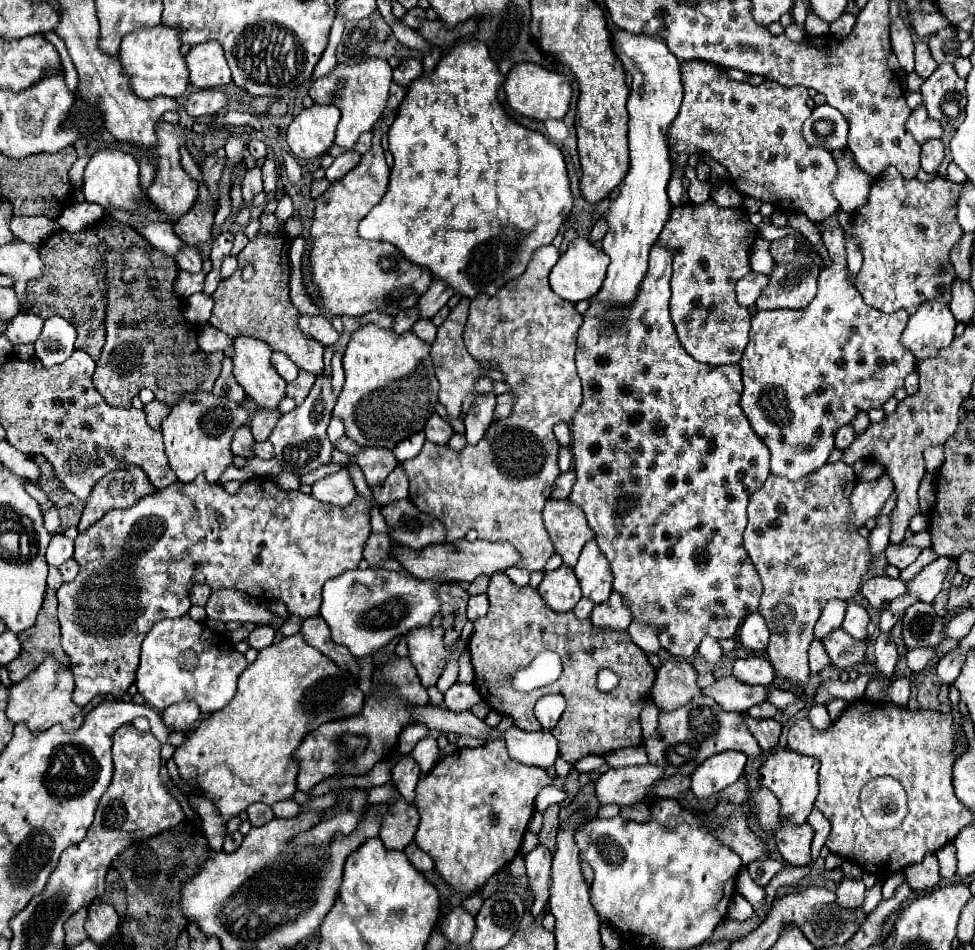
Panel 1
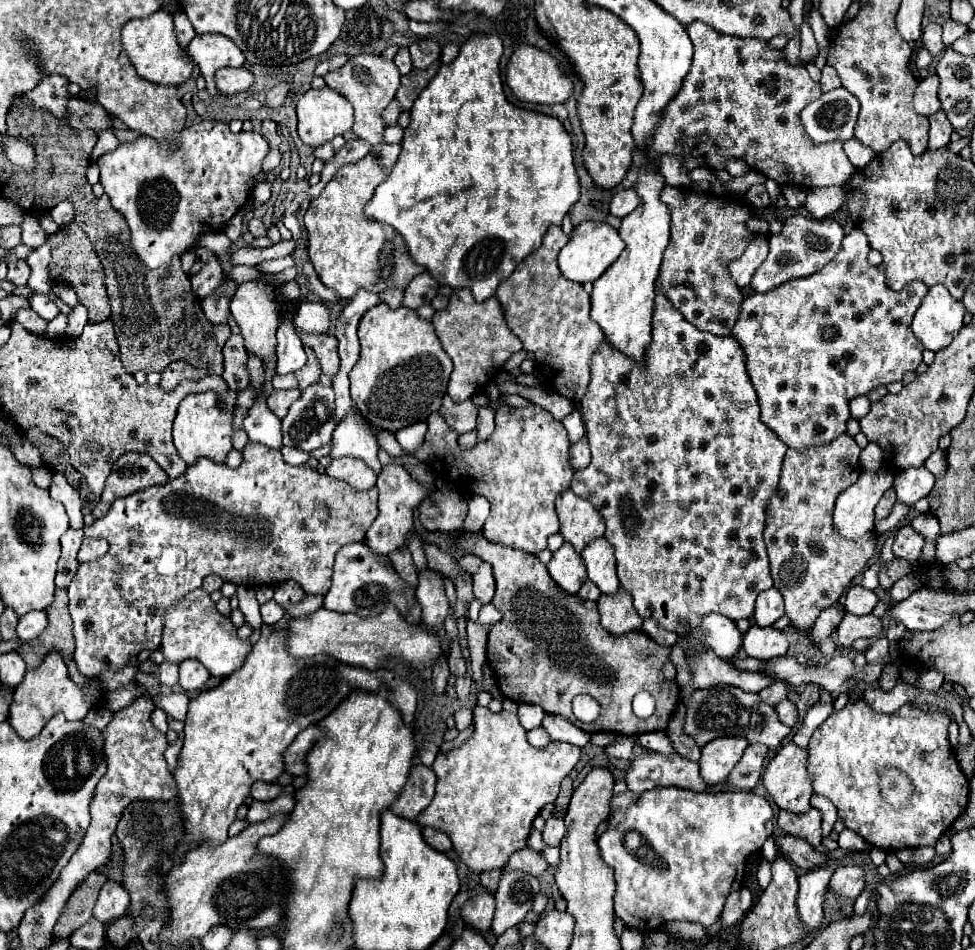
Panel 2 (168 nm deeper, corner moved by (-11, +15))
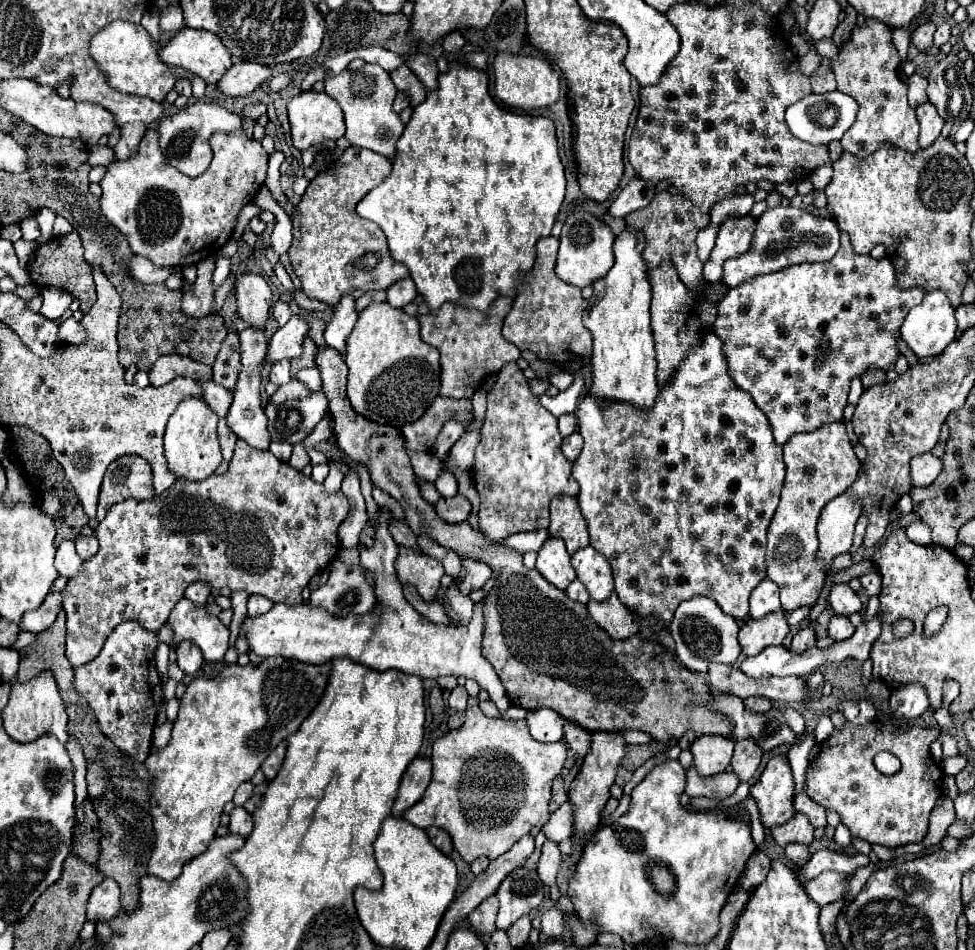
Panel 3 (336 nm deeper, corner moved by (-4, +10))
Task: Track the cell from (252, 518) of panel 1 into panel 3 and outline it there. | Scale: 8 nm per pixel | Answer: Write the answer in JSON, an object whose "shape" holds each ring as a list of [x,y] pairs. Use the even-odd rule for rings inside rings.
{"shape":[[[244,440],[236,442],[230,468],[222,476],[214,474],[202,482],[178,478],[166,492],[152,500],[114,504],[94,530],[100,542],[98,554],[82,564],[82,570],[68,580],[62,592],[62,606],[68,616],[66,658],[72,668],[92,662],[120,622],[136,620],[142,622],[146,630],[158,632],[184,596],[184,590],[198,580],[208,582],[216,590],[228,586],[230,590],[262,594],[272,602],[300,604],[302,590],[308,586],[310,578],[338,556],[338,528],[348,518],[350,510],[350,502],[342,492],[326,492],[324,484],[280,462],[270,450],[256,450]]]}

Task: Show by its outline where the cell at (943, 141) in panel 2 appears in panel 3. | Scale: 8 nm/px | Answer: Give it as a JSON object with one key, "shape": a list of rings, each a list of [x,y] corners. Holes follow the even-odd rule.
{"shape":[[[930,102],[916,108],[918,122],[920,122],[920,148],[928,148],[938,136],[944,126],[944,120],[938,116]]]}

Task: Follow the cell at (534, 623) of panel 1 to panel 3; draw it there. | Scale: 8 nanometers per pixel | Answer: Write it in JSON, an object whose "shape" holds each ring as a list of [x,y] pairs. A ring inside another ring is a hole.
{"shape":[[[322,346],[316,352],[316,368],[322,374],[322,392],[326,394],[330,402],[330,414],[334,418],[334,434],[338,446],[344,450],[344,454],[360,464],[364,464],[372,476],[372,482],[380,486],[384,492],[388,492],[392,498],[396,498],[404,512],[406,522],[412,528],[416,536],[428,536],[440,546],[464,556],[474,558],[480,562],[488,562],[492,572],[496,574],[494,586],[490,594],[484,598],[484,658],[492,662],[500,682],[506,688],[506,694],[514,706],[522,706],[526,710],[536,708],[550,708],[558,712],[562,718],[586,728],[588,732],[622,732],[622,730],[642,730],[652,734],[658,742],[668,742],[668,738],[682,738],[682,734],[692,728],[696,736],[702,734],[720,734],[726,736],[730,732],[728,718],[720,714],[712,714],[706,710],[706,704],[710,702],[710,690],[704,678],[692,670],[686,670],[678,662],[674,662],[674,652],[670,652],[666,646],[660,646],[656,642],[650,642],[642,638],[640,634],[634,634],[624,640],[612,640],[596,622],[590,618],[586,604],[570,600],[562,590],[556,586],[550,586],[538,570],[528,570],[522,562],[522,554],[504,546],[496,544],[490,538],[486,538],[480,530],[474,530],[468,522],[460,524],[446,524],[440,520],[434,512],[434,506],[428,504],[418,490],[416,476],[410,464],[410,458],[402,450],[402,434],[392,426],[380,426],[376,422],[366,420],[364,416],[356,414],[348,402],[346,396],[346,376],[348,366],[344,364],[344,358],[330,346]],[[690,694],[700,694],[702,700],[688,712]]]}

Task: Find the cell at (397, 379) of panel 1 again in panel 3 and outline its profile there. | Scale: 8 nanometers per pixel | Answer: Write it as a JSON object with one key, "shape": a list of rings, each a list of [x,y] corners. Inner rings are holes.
{"shape":[[[372,302],[366,310],[360,312],[360,318],[358,318],[358,322],[356,322],[356,326],[354,326],[354,330],[352,330],[352,334],[350,334],[348,340],[346,340],[346,356],[344,356],[344,362],[346,362],[346,366],[350,368],[350,372],[348,372],[348,398],[350,398],[352,408],[354,408],[358,414],[362,414],[364,418],[370,418],[372,422],[388,424],[388,426],[394,426],[394,428],[398,428],[398,430],[400,430],[402,426],[406,426],[406,424],[416,422],[416,420],[426,412],[426,408],[434,402],[434,398],[438,396],[438,390],[440,390],[440,354],[438,354],[438,350],[432,348],[430,344],[426,344],[426,342],[420,338],[420,324],[418,324],[416,318],[408,316],[404,310],[392,308],[388,302],[382,302],[382,304]]]}

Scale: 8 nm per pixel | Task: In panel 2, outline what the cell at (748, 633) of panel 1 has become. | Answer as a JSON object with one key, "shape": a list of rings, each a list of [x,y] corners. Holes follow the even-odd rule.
{"shape":[[[775,587],[763,591],[757,597],[757,605],[755,605],[755,613],[753,613],[757,625],[769,627],[779,617],[783,617],[783,613],[785,613],[785,609],[783,609],[783,595]]]}

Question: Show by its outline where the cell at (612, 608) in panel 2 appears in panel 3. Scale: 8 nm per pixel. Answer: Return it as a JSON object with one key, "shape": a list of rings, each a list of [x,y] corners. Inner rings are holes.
{"shape":[[[612,592],[612,596],[606,602],[596,602],[590,598],[588,612],[594,618],[594,622],[602,630],[606,630],[614,640],[624,640],[640,632],[640,624],[636,622],[632,612],[618,600],[616,592]]]}

